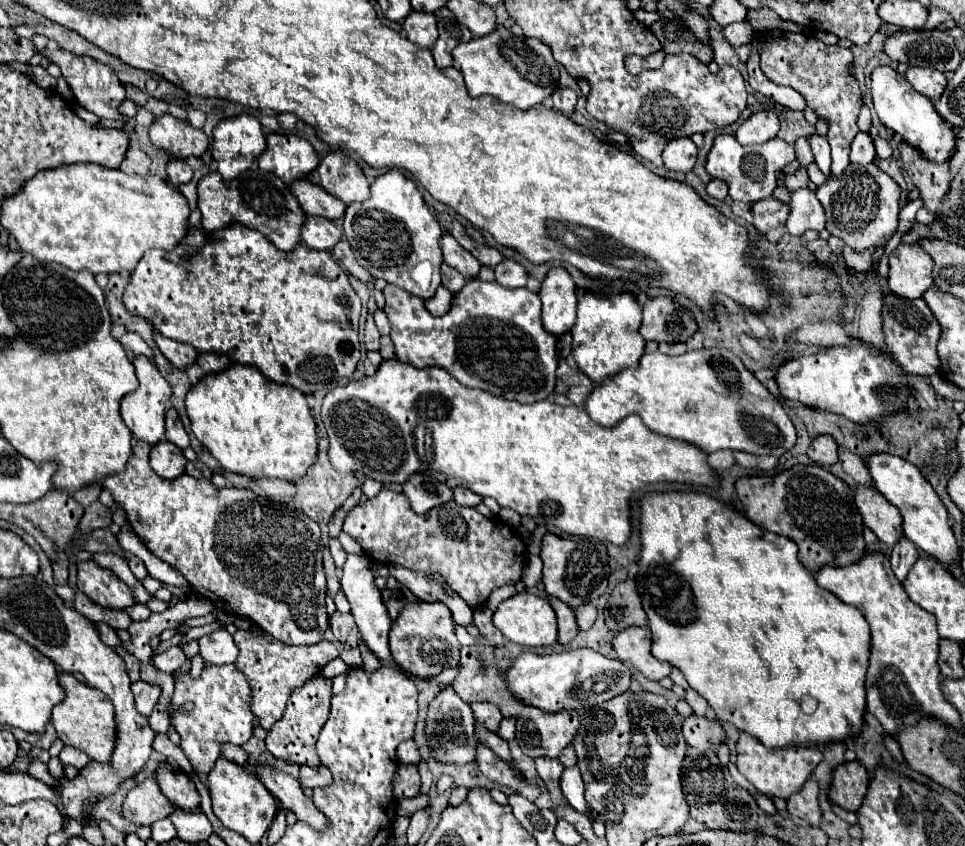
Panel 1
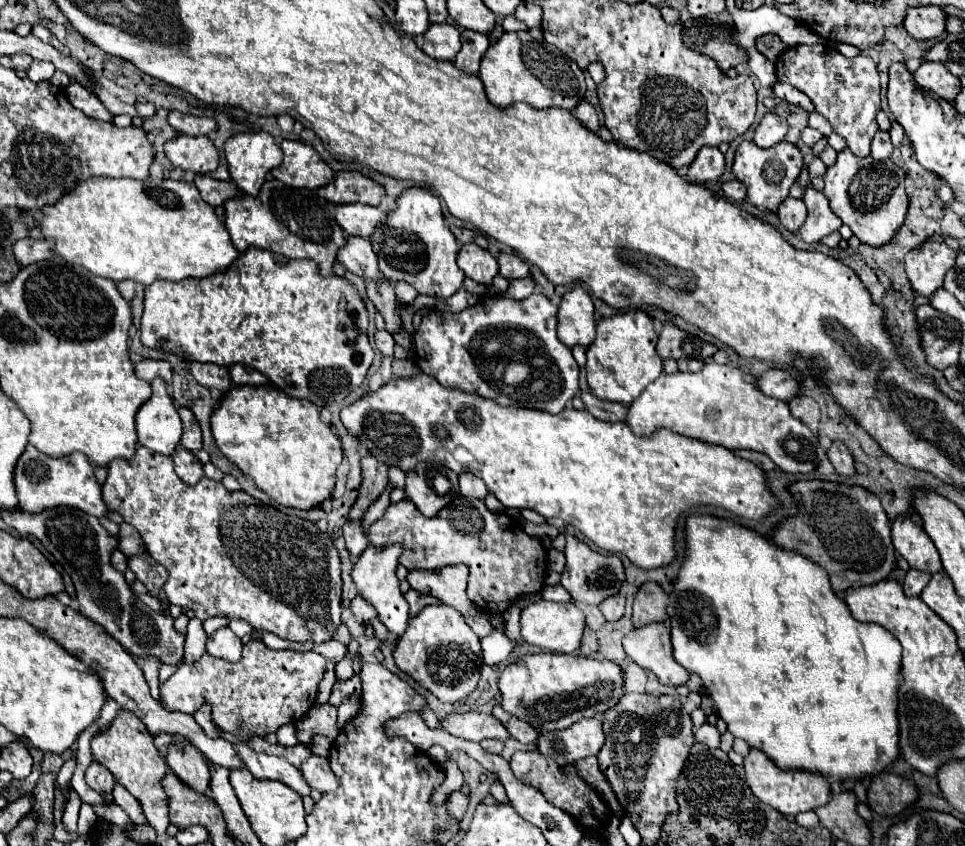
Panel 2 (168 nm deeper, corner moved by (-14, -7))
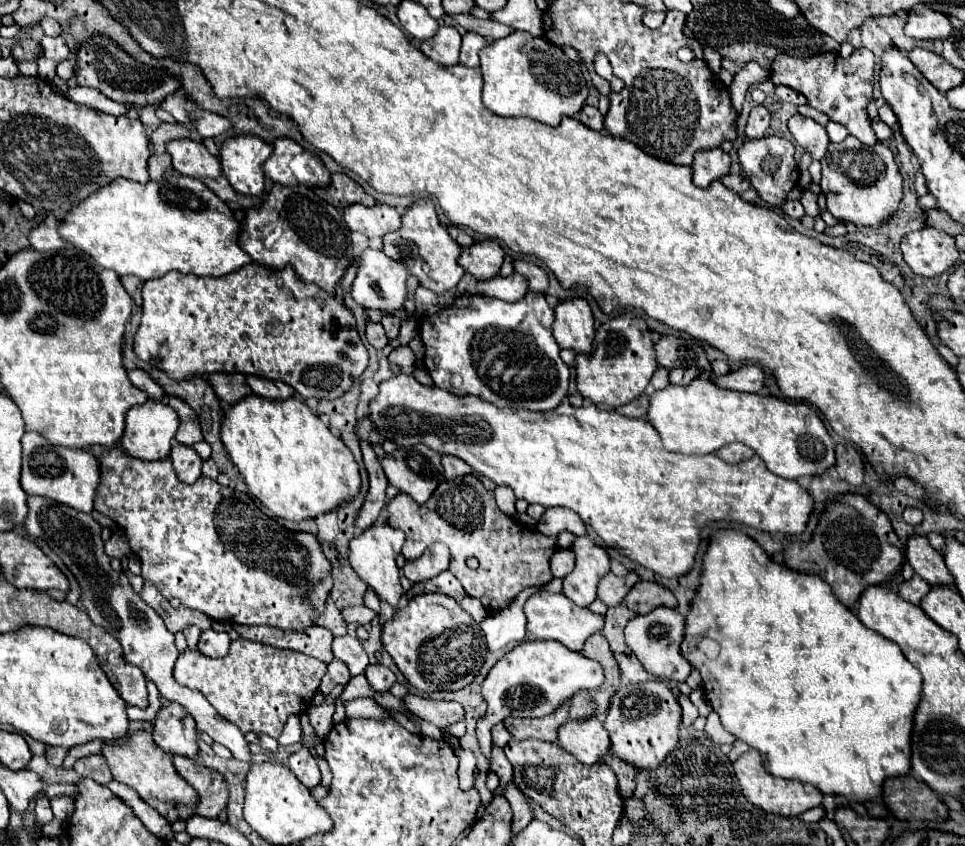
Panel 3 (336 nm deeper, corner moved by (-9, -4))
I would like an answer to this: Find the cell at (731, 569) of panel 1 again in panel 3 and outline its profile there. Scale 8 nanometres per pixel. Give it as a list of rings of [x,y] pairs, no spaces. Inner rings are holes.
[[[720,528],[714,530],[706,554],[702,556],[702,570],[700,570],[700,584],[696,588],[694,598],[690,600],[690,610],[686,614],[684,626],[684,640],[680,644],[682,656],[694,666],[702,680],[704,680],[704,694],[712,710],[720,716],[722,726],[734,734],[738,740],[746,742],[754,750],[762,754],[766,770],[780,778],[800,780],[812,786],[818,786],[824,794],[842,794],[848,800],[872,800],[882,794],[882,782],[890,776],[900,776],[910,772],[910,710],[914,710],[914,702],[918,700],[918,690],[922,690],[922,676],[910,662],[906,662],[902,650],[894,646],[882,634],[866,628],[838,598],[834,598],[830,586],[822,582],[816,574],[800,574],[774,562],[762,546],[752,540],[748,534]]]

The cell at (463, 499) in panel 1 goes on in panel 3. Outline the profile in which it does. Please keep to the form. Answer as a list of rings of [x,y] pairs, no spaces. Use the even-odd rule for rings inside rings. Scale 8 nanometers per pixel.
[[[442,456],[442,466],[444,466],[446,480],[464,478],[464,476],[472,474],[470,466],[466,466],[466,462],[462,462],[460,458],[454,458],[454,456]]]

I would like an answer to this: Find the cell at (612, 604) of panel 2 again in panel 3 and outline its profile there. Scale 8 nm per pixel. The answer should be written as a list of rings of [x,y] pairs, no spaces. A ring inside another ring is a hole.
[[[612,572],[606,574],[606,578],[602,578],[602,584],[598,584],[598,598],[608,606],[618,606],[624,596],[628,594],[630,584],[626,582],[626,578],[616,578]]]

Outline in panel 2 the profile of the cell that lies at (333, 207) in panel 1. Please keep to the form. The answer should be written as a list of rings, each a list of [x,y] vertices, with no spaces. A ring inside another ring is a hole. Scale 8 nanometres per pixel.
[[[359,203],[335,205],[335,221],[343,225],[343,231],[347,235],[371,239],[371,233],[375,231],[375,227],[387,221],[387,213],[377,207],[359,205]]]

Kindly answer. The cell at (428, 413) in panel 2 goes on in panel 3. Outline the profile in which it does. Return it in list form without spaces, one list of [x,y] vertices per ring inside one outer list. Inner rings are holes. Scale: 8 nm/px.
[[[400,374],[380,384],[380,392],[370,400],[368,410],[376,434],[396,442],[400,448],[426,444],[440,454],[464,460],[474,472],[490,478],[496,486],[512,488],[514,496],[524,498],[528,504],[570,508],[584,524],[592,526],[604,544],[666,578],[682,576],[692,568],[700,542],[698,530],[710,520],[742,522],[764,532],[800,534],[812,510],[810,494],[794,480],[772,474],[758,456],[740,464],[728,464],[716,452],[702,456],[668,452],[662,450],[652,426],[644,418],[626,418],[594,404],[574,408],[570,402],[562,402],[550,412],[496,408],[480,398],[456,396],[438,386],[424,386],[414,376]]]

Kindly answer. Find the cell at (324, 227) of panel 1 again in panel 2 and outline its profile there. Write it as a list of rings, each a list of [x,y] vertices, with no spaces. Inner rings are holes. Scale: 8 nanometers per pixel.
[[[349,237],[347,239],[347,245],[339,249],[339,263],[357,273],[359,277],[367,279],[367,281],[385,281],[385,283],[391,283],[391,279],[383,277],[381,269],[379,269],[379,259],[377,259],[377,253],[371,249],[371,243],[367,239],[361,239],[361,237]]]

